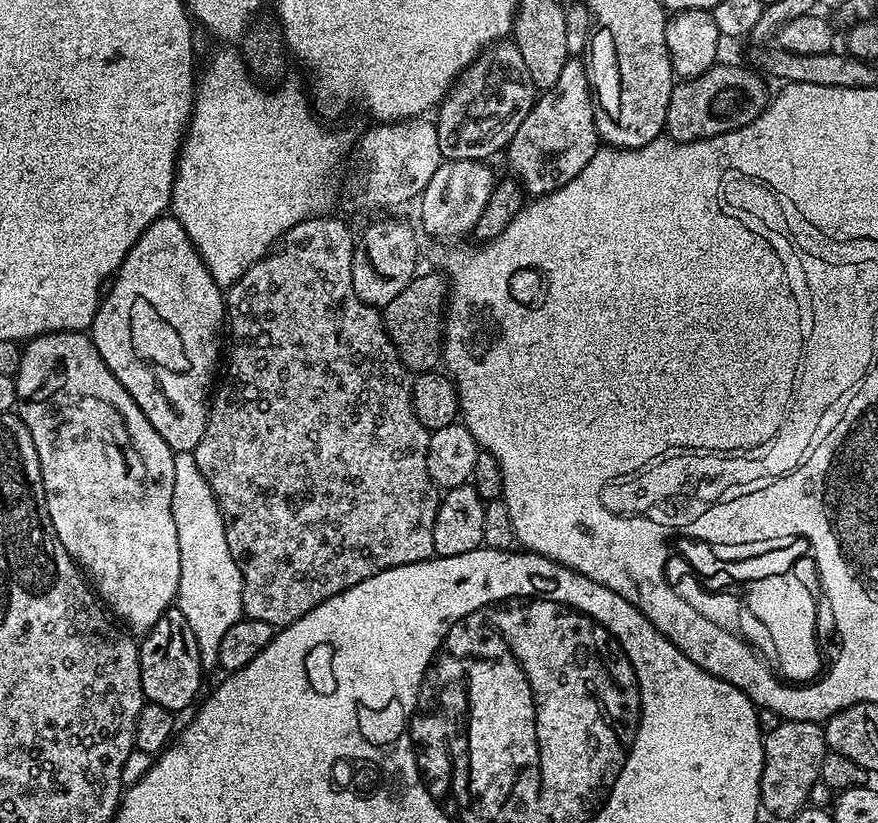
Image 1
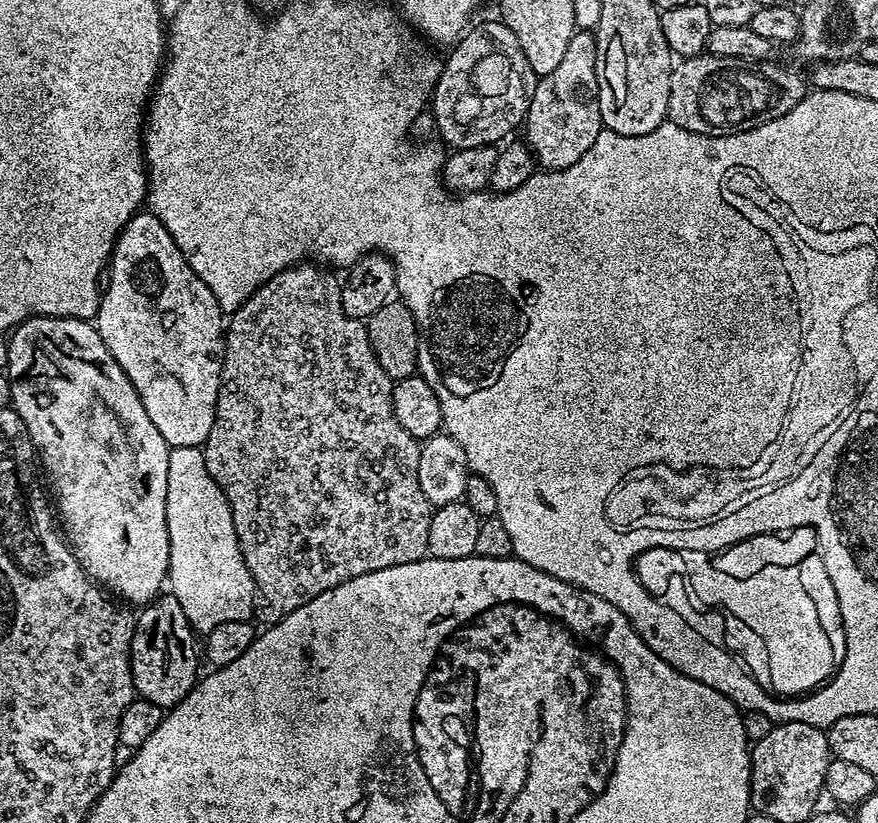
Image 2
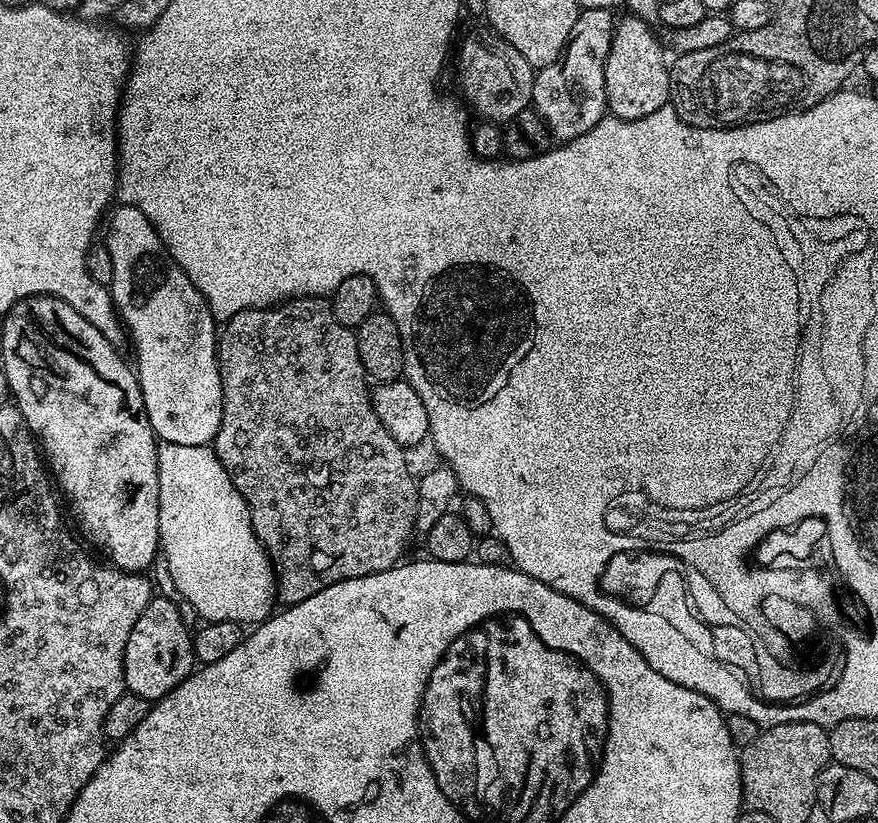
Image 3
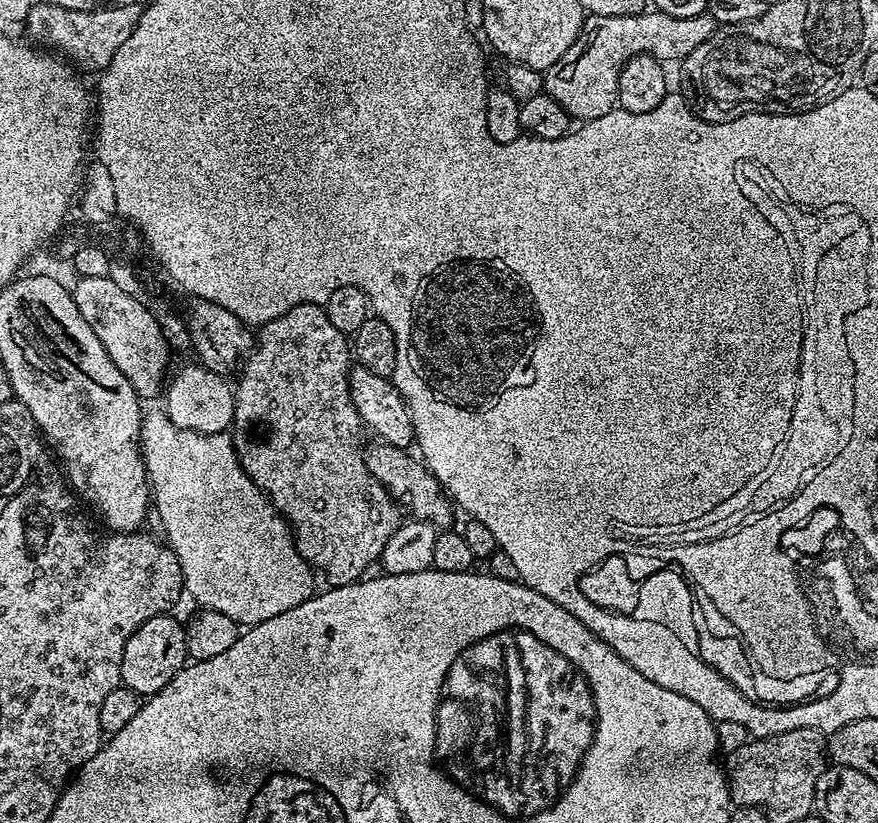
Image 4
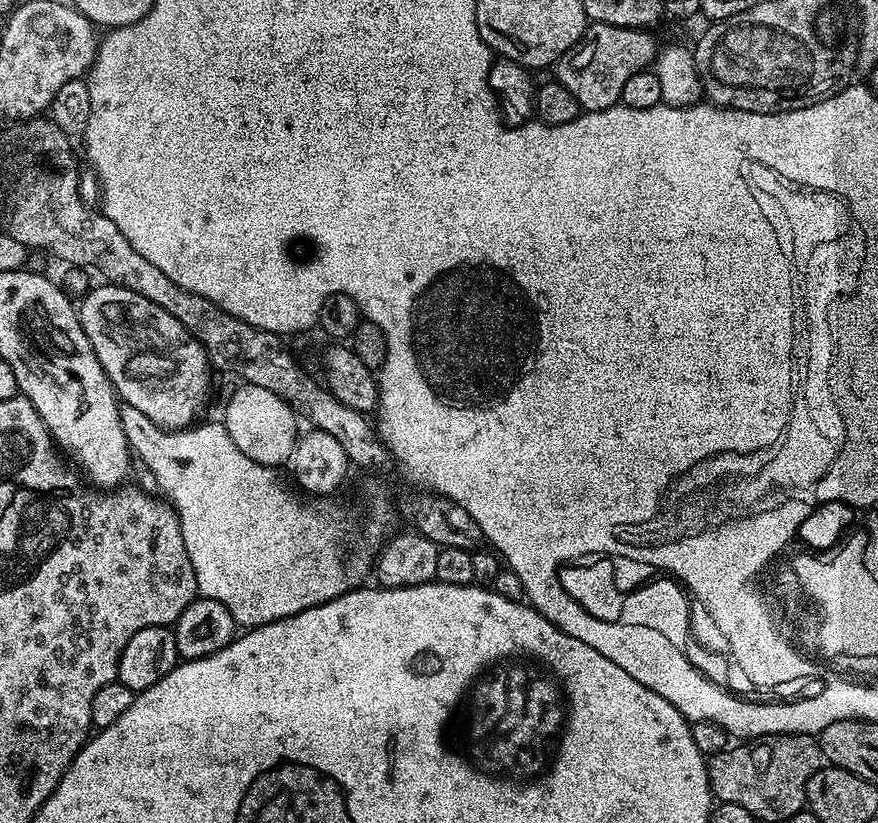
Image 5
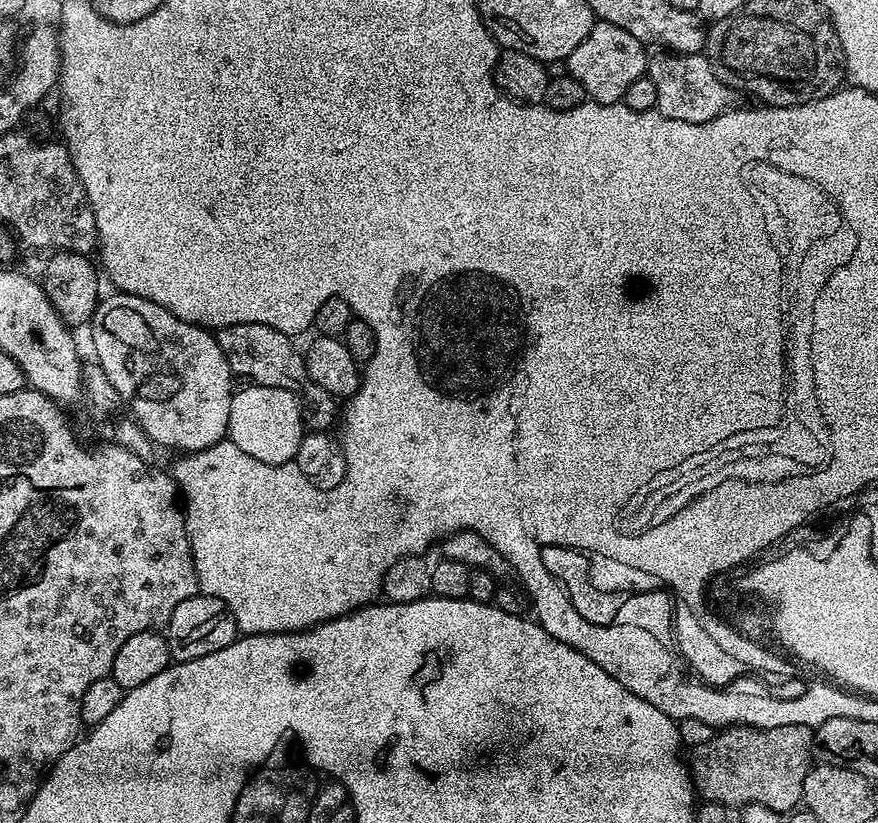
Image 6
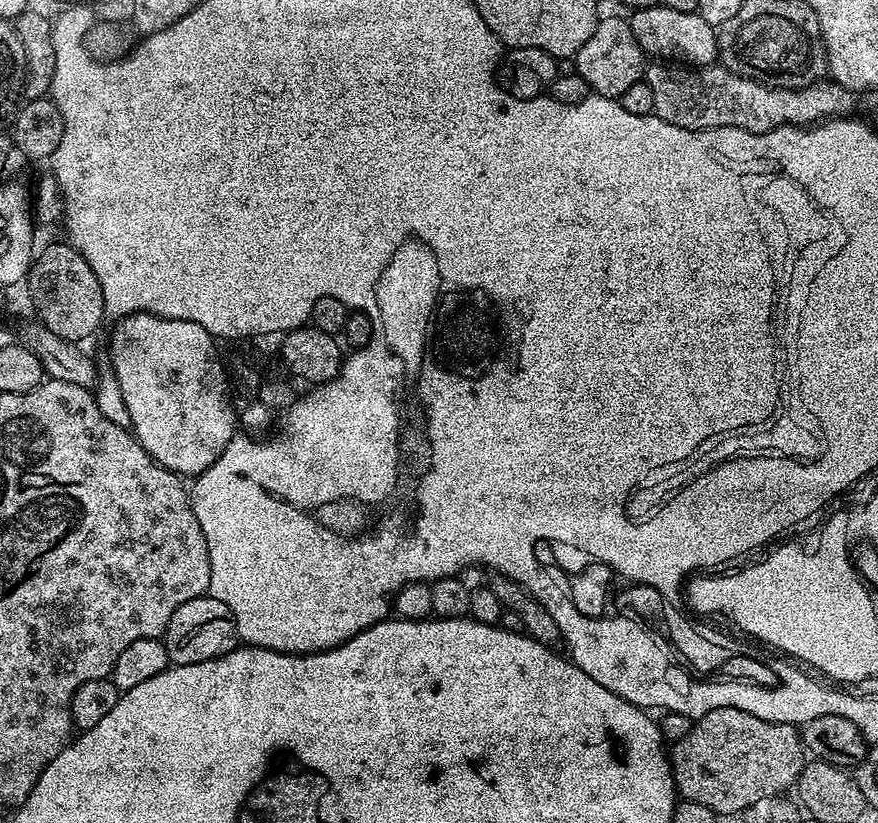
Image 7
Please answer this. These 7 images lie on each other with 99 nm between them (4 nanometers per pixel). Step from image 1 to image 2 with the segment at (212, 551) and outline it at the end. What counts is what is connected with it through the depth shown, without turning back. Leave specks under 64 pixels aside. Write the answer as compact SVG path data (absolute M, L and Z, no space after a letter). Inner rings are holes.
M174 448L168 453L168 477L166 478L166 530L170 538L170 562L168 563L167 587L170 589L170 595L178 598L186 618L191 622L193 629L197 633L206 634L214 630L214 626L222 626L222 622L234 622L235 620L248 620L253 615L256 602L256 583L242 558L242 550L238 542L238 534L234 530L234 518L232 517L232 507L228 505L228 499L218 482L210 478L206 470L204 453L200 448Z

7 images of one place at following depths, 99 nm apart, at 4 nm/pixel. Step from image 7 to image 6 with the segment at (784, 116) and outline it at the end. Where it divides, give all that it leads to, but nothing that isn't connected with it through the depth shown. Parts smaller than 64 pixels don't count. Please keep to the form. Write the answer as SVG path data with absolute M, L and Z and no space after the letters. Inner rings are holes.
M660 50L649 55L646 74L654 82L658 93L655 111L666 118L678 118L678 122L710 122L710 118L718 118L733 107L734 90L718 78L707 55Z

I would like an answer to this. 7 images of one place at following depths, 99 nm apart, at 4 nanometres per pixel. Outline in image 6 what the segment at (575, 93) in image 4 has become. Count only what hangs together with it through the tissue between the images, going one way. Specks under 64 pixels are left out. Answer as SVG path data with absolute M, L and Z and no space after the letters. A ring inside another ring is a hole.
M601 20L593 23L590 34L586 34L586 38L582 38L578 46L574 46L567 58L568 75L580 83L589 101L619 104L623 101L626 90L630 90L630 85L647 73L648 58L645 45L640 44L634 34L626 34L626 30Z

